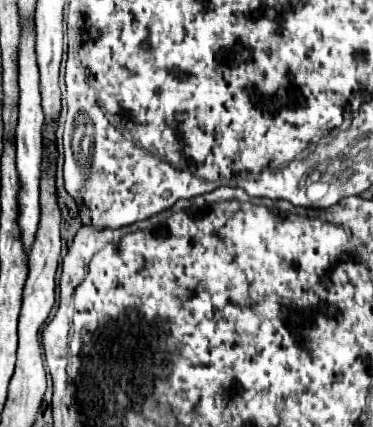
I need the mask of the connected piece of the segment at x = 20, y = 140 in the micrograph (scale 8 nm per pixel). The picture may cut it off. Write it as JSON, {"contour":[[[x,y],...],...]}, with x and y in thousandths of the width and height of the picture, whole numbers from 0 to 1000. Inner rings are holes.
{"contour":[[[64,61],[54,70],[54,103],[48,103],[48,201],[54,201],[54,234],[48,234],[48,295],[43,295],[43,389],[54,407],[54,450],[48,450],[48,482],[54,482],[54,539],[64,562],[64,585],[75,590],[107,515],[107,473],[102,473],[102,417],[107,417],[107,375],[113,375],[113,225],[107,225],[107,183],[102,183],[102,150],[97,150],[97,70],[91,61]]]}

